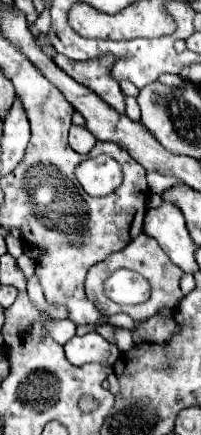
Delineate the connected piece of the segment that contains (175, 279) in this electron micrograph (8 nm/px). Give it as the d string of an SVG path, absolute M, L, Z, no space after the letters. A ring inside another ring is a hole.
M139 233L125 249L121 249L121 251L117 251L117 253L111 253L107 259L103 259L101 263L97 263L97 265L93 265L93 267L89 269L87 279L85 279L85 293L87 293L87 297L89 297L105 315L127 313L127 315L131 315L133 321L143 321L143 319L149 319L151 315L155 315L159 307L175 307L175 305L181 301L183 293L181 293L179 281L181 281L183 275L185 275L185 273L181 271L181 267L173 265L173 263L169 261L169 257L165 257L163 249L157 245L157 241L153 241L153 237L149 237L147 233ZM121 267L131 269L131 271L137 271L137 273L141 273L143 277L149 277L151 301L157 301L159 305L149 305L149 301L145 301L143 305L131 305L131 307L127 307L127 305L117 305L117 303L113 303L113 301L109 301L109 299L105 297L105 293L103 293L103 281L107 279L109 273L113 273L115 269L121 269Z

